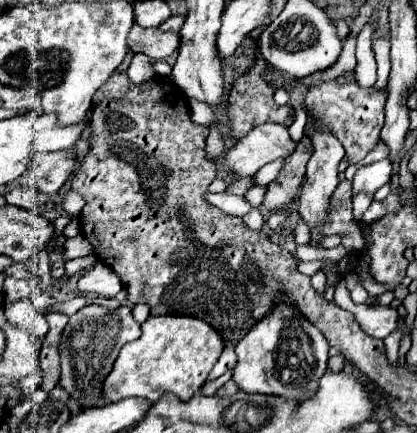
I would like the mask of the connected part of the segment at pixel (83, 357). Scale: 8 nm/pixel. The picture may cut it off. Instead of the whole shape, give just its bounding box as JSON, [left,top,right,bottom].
[60,306,140,406]

